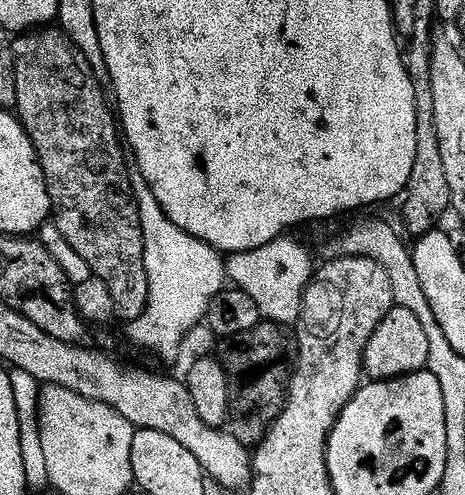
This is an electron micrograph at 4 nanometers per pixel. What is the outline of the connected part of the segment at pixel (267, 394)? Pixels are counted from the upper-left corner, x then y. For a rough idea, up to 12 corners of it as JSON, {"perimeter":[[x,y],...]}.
{"perimeter":[[262,323],[218,354],[227,428],[259,446],[288,404],[296,338]]}

